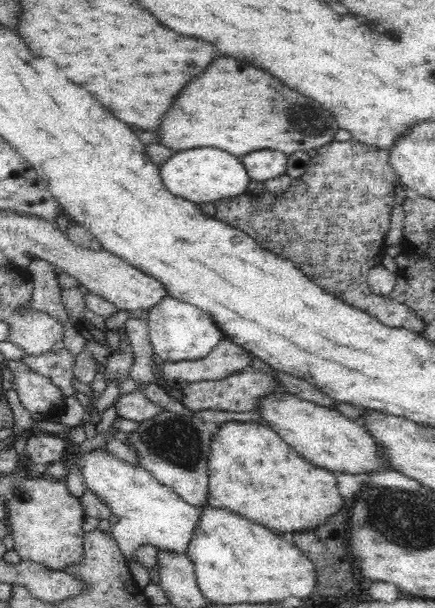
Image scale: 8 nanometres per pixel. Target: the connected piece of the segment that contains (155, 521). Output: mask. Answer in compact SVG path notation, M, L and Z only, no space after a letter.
M94 448L86 453L76 451L69 463L72 469L81 471L85 489L95 493L111 514L118 517L115 536L126 562L130 562L136 549L146 543L159 550L185 553L199 520L200 506L186 503L169 487L158 483L149 471L118 459L106 448Z

